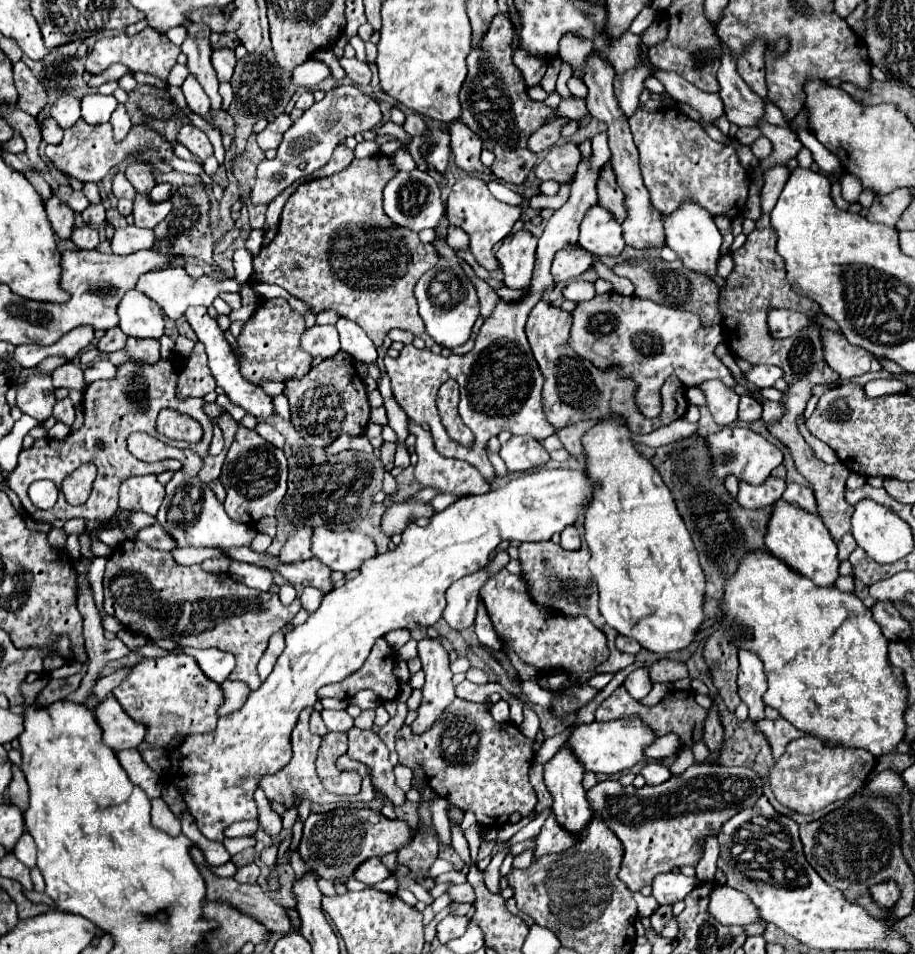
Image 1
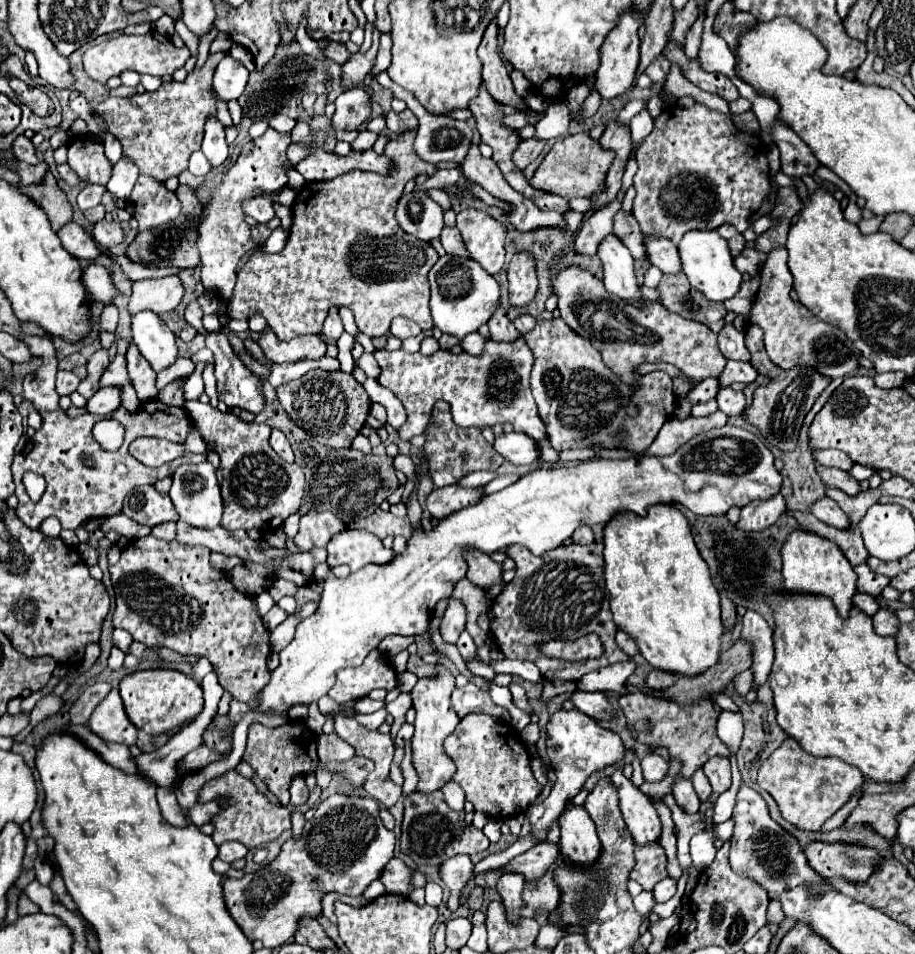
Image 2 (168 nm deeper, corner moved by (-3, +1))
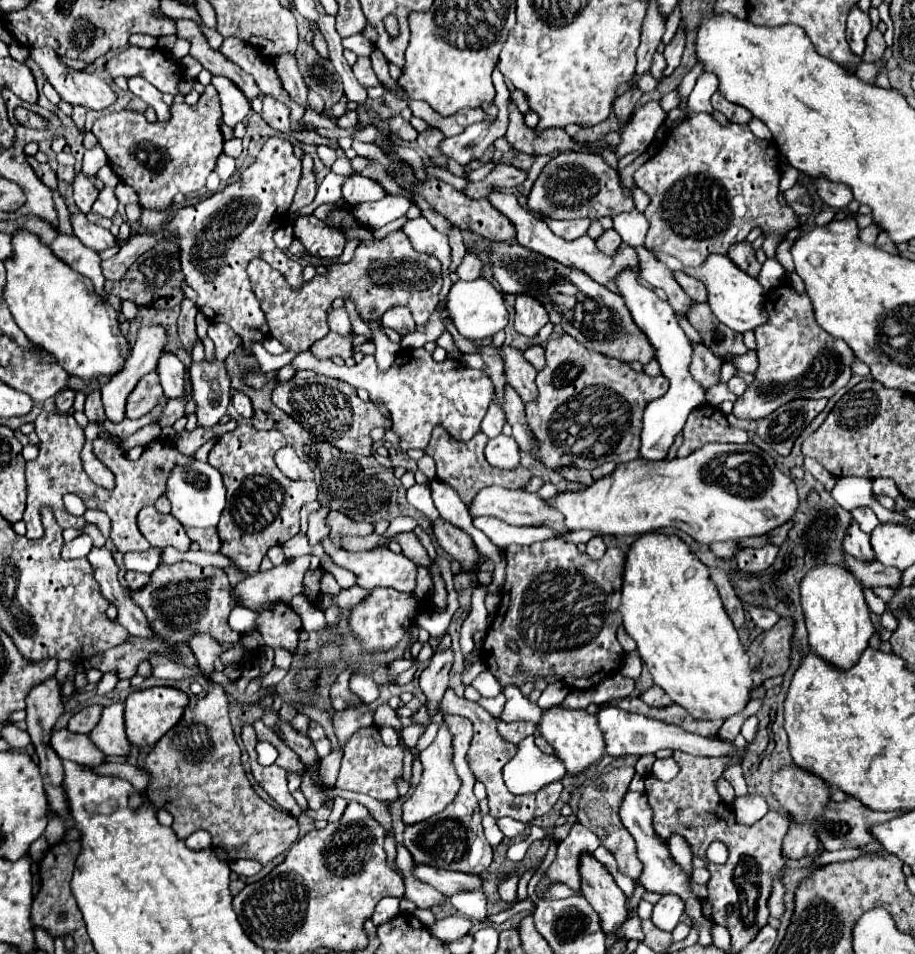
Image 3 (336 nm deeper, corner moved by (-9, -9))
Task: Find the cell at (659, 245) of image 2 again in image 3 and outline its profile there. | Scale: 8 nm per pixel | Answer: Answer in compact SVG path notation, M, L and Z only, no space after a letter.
M675 270L675 280L677 284L685 290L687 296L691 296L695 302L705 302L705 288L701 286L701 282L697 282L695 278L691 278L689 274L681 272L681 270Z

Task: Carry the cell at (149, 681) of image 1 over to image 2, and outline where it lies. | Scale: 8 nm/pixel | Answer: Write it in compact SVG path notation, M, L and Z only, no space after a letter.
M139 670L125 676L119 684L129 720L147 734L159 734L195 718L203 710L203 692L197 682L177 670Z

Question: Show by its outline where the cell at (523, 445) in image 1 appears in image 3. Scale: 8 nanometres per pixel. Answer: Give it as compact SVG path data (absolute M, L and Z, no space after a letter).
M499 434L487 442L485 458L497 468L517 468L521 464L521 450L513 438Z

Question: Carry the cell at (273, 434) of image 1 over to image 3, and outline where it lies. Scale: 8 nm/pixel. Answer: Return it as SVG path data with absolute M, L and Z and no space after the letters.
M283 446L275 452L275 462L279 470L291 480L313 480L313 472L307 462L303 462L291 446Z

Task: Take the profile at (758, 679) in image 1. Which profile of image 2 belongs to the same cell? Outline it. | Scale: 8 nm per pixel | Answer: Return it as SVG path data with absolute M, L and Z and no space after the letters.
M747 610L747 614L743 616L741 638L751 640L753 650L755 650L751 670L755 674L753 688L757 690L761 684L767 682L771 666L773 666L773 650L775 650L773 648L773 632L761 614Z

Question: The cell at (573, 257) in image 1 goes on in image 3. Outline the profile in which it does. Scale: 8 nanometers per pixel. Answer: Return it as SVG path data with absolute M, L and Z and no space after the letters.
M611 228L611 230L605 230L597 240L595 240L595 246L599 252L603 252L605 256L613 256L617 252L621 244L621 236Z

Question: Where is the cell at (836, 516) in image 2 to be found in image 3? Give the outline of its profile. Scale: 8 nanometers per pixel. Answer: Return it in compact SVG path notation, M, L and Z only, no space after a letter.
M851 520L845 538L843 538L843 550L859 560L875 560L871 544L869 544L869 534L865 534L855 520Z

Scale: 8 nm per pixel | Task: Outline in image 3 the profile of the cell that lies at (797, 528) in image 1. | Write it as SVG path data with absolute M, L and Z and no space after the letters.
M817 564L801 580L801 608L809 632L809 646L823 660L839 668L849 668L867 648L875 628L869 618L869 606L863 598L863 586L855 576L837 564Z

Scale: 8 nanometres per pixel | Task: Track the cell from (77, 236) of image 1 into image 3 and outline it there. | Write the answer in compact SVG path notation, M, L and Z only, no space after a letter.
M59 234L51 244L49 248L53 250L53 254L57 254L59 258L63 258L63 262L67 262L75 272L87 276L93 286L95 286L95 292L101 294L102 298L105 298L117 312L118 319L121 316L121 303L119 297L107 294L105 288L103 288L103 270L101 270L101 258L97 252L89 250L87 246L81 244L79 238L75 238L75 234Z

